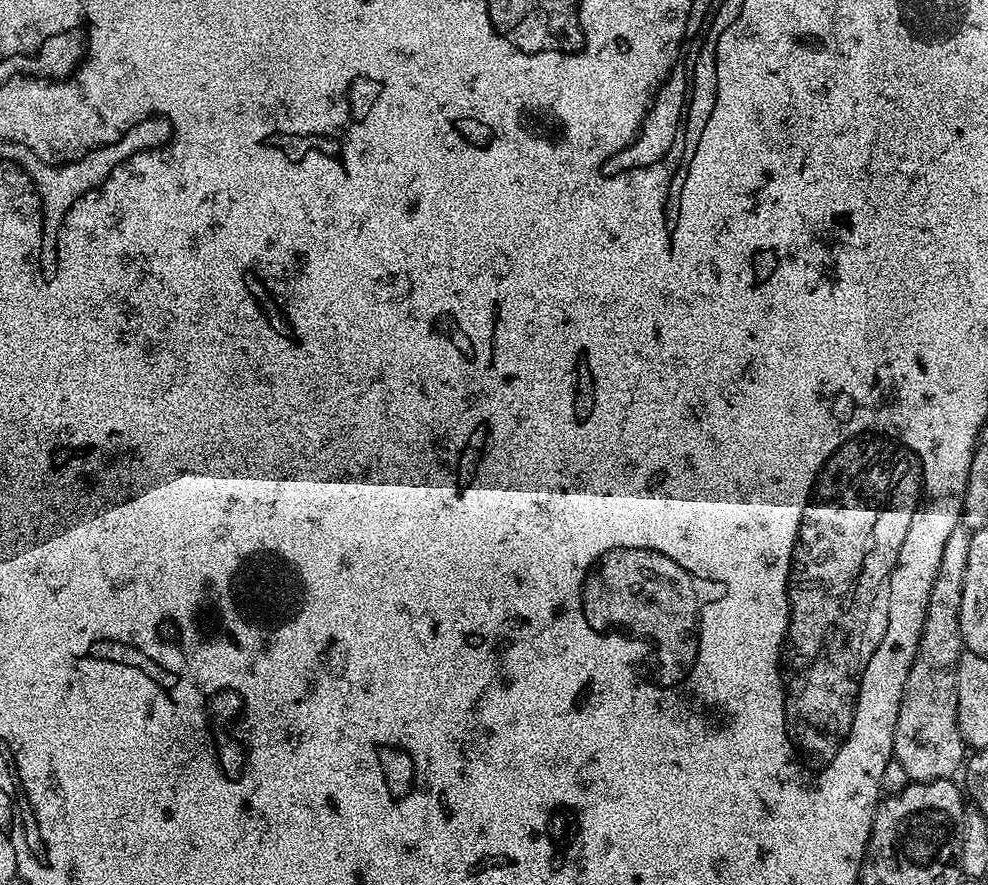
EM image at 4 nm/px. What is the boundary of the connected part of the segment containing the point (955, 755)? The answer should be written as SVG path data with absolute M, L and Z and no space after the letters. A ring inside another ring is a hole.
M956 527L950 538L946 538L946 546L942 546L942 566L938 566L934 586L930 586L922 638L910 674L906 674L892 750L894 759L902 762L912 782L955 777L966 760L966 745L958 726L956 671L966 651L960 629L960 607L969 554L970 532L964 527Z

